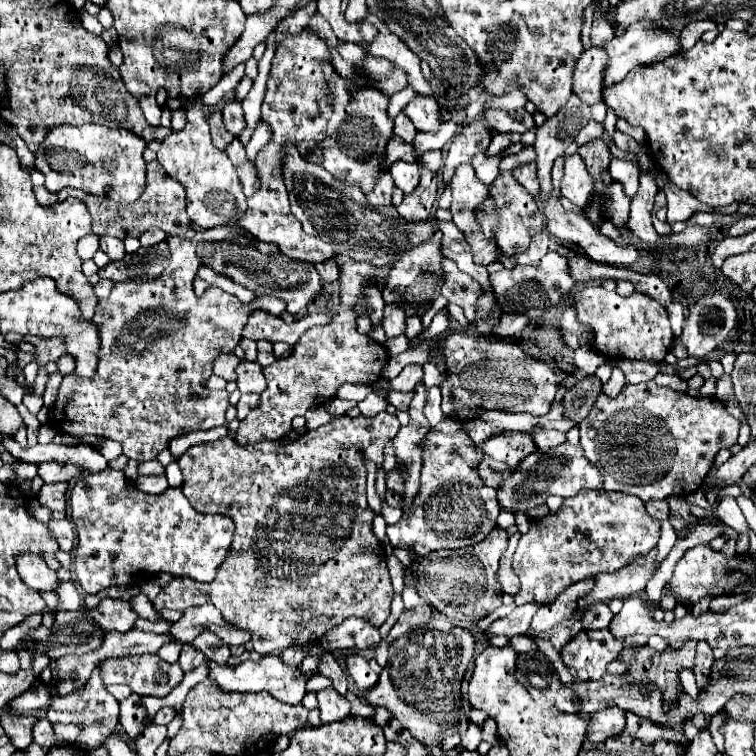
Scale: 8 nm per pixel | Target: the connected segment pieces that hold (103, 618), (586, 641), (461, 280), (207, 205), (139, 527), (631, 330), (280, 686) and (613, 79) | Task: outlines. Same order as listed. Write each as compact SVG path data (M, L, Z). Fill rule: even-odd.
M105 598L95 608L83 608L77 612L55 612L57 624L73 624L73 620L89 618L93 620L101 630L117 630L117 632L129 632L137 620L137 614L131 610L129 602Z
M609 628L593 630L593 632L581 630L563 646L561 658L569 668L605 668L605 664L609 664L605 656L617 658L621 654L621 648L629 648L629 646L635 644L615 638ZM603 640L613 640L613 648L611 642L603 642Z
M443 260L443 276L445 276L445 284L441 286L443 296L449 302L459 304L463 308L465 316L473 318L468 321L474 322L476 304L481 298L481 284L468 274L461 272L456 264L451 264L449 260Z
M201 100L187 106L187 126L181 132L173 132L171 136L167 136L167 140L161 144L161 150L157 152L157 160L173 180L183 184L187 192L187 216L191 218L191 222L201 228L213 228L223 224L235 226L247 210L245 194L241 190L239 176L229 156L217 150L211 142L209 122L203 106L205 104Z
M110 467L105 468L103 472L97 472L97 474L81 476L81 480L77 480L73 484L73 490L71 490L71 520L73 520L73 524L77 528L77 548L75 548L75 554L73 554L75 580L77 580L77 584L81 586L81 590L85 594L97 594L101 588L109 588L109 586L125 586L125 584L145 582L145 580L153 578L159 572L169 572L171 576L189 576L189 578L197 580L197 582L213 582L215 574L217 574L217 568L225 562L225 556L229 556L229 548L231 548L231 540L233 540L233 520L229 516L219 516L219 514L217 516L205 516L205 514L197 512L189 504L189 500L183 496L181 488L167 488L159 496L145 494L145 492L137 490L131 480L125 478L123 470L113 470Z
M581 286L575 292L575 308L579 322L593 330L595 348L607 356L661 362L665 358L665 350L673 342L665 306L643 292L635 290L631 296L621 298L617 292L605 292L601 286Z
M263 656L259 662L245 660L237 666L227 666L227 664L217 664L207 660L209 664L209 678L223 690L223 692L269 692L277 700L283 700L287 704L299 704L301 698L305 696L305 682L309 676L301 674L297 668L285 666L279 656Z
M651 22L631 24L623 36L615 36L613 40L605 42L601 48L609 56L609 64L607 64L605 76L603 76L603 88L609 88L609 86L621 82L637 64L655 64L655 62L661 62L681 50L679 38L675 34L663 32L663 30L653 30Z

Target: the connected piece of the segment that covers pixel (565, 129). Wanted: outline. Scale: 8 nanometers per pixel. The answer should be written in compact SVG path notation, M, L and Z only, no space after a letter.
M571 96L569 102L557 112L557 116L547 118L545 124L537 130L535 152L537 152L537 176L541 182L539 200L549 200L549 192L553 192L551 168L557 156L565 152L565 148L575 140L577 132L591 120L589 106L581 104L577 96Z

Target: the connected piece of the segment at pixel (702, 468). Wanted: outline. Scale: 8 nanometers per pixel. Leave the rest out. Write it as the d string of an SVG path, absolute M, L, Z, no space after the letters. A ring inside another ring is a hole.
M653 380L625 386L619 396L609 398L603 392L595 400L587 418L579 424L581 448L585 456L599 468L603 486L625 494L641 496L643 502L663 500L667 496L685 496L701 488L705 476L713 468L719 450L737 444L739 420L725 410L725 404L711 398L693 398L673 388L661 388Z

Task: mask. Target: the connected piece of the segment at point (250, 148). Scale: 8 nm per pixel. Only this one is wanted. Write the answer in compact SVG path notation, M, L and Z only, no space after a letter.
M259 122L257 128L255 128L255 132L253 132L253 138L249 140L249 144L245 148L247 157L253 165L255 164L257 153L265 146L265 142L269 142L269 140L271 140L271 132L267 130L265 124Z

